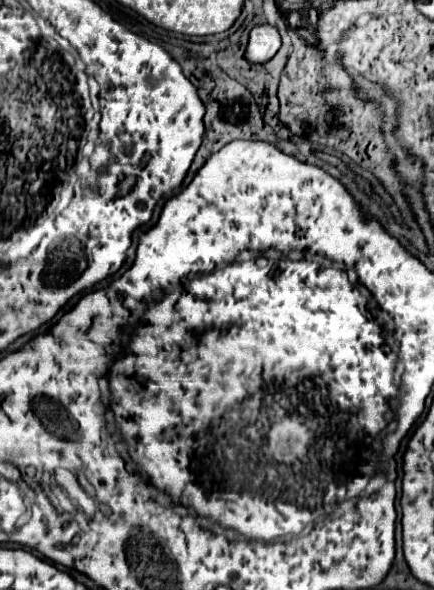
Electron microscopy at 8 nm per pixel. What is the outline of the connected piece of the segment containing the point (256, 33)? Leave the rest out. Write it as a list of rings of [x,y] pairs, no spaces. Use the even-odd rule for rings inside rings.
[[[257,25],[249,33],[249,43],[245,49],[245,59],[249,63],[265,63],[273,59],[273,55],[281,47],[279,31],[273,25]]]

